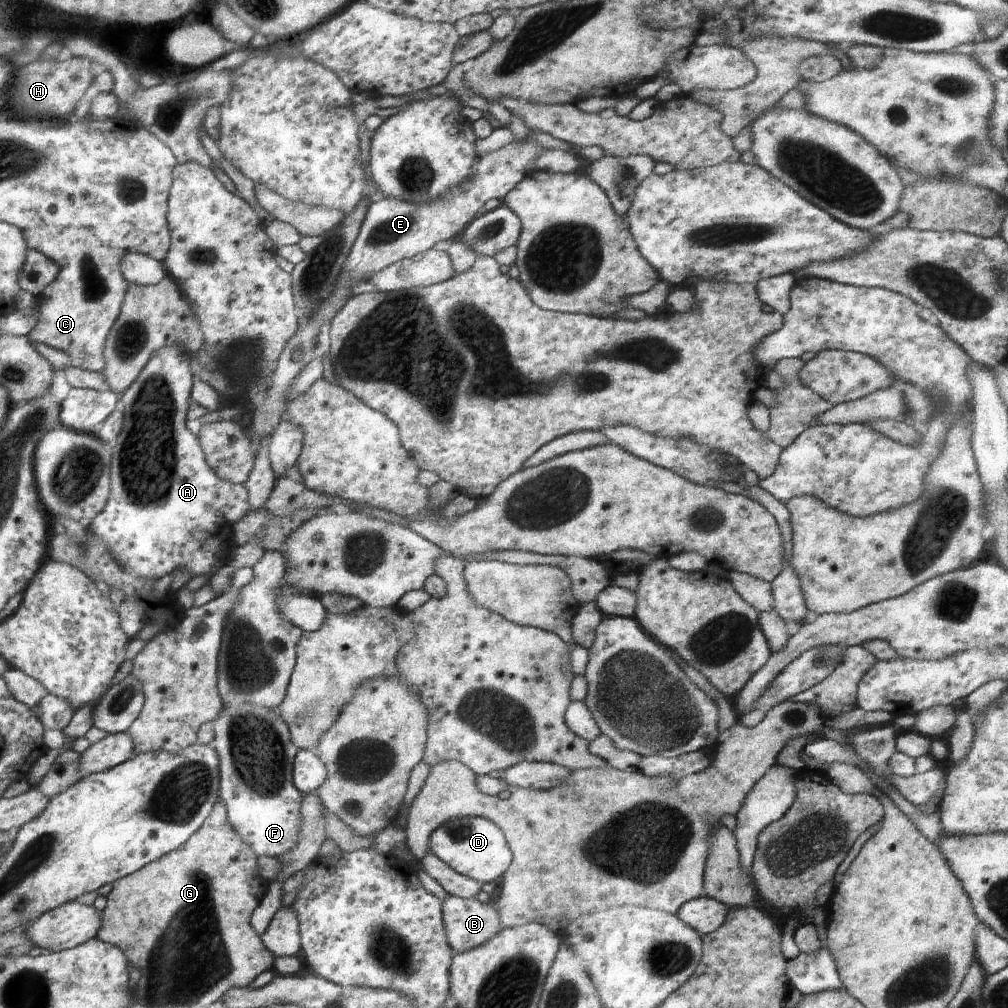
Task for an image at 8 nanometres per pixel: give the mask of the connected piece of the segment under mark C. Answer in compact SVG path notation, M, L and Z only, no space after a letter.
M54 225L40 226L35 229L24 229L25 242L48 258L57 263L60 272L56 280L40 294L42 304L39 306L39 317L35 327L29 332L30 342L42 342L56 350L61 350L69 356L69 364L73 367L101 372L105 369L104 346L109 330L113 327L121 314L121 308L130 287L130 283L121 273L121 262L126 252L118 247L110 247L104 244L94 234L93 230L66 225L55 227Z

